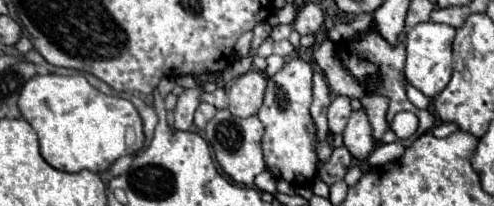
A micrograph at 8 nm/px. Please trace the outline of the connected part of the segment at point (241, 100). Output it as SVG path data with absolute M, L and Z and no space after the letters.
M248 71L248 73L240 75L228 91L230 113L236 117L256 115L262 105L264 91L266 91L266 75L264 73Z

